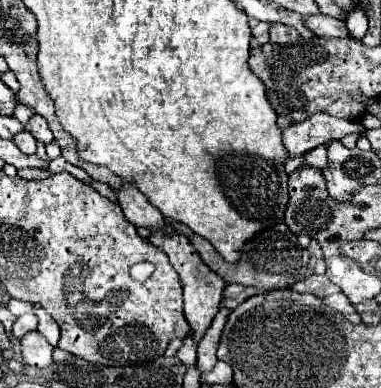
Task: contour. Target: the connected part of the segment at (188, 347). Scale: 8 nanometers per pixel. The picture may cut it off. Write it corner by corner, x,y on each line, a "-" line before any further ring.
186,337
182,349
176,353
176,357
184,363
186,369
190,369
190,367
196,365
196,347
194,347
194,343
192,343
192,337

